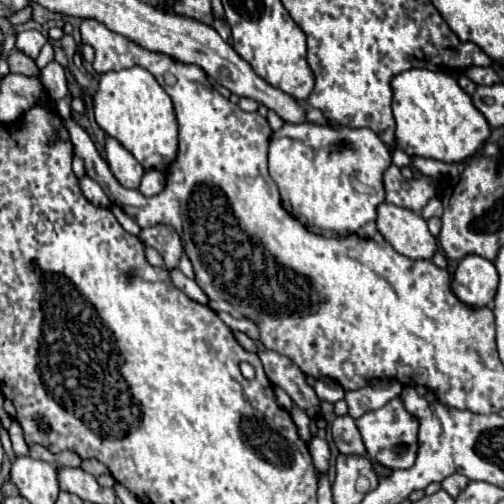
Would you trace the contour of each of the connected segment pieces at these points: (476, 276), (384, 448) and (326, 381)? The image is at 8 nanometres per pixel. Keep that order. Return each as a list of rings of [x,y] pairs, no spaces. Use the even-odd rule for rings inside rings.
[[[469,254],[461,258],[455,278],[453,278],[453,292],[469,306],[487,306],[497,292],[499,274],[491,260]]]
[[[399,396],[393,398],[391,402],[387,402],[383,408],[365,412],[361,418],[357,418],[357,428],[361,432],[367,456],[375,464],[379,464],[387,470],[403,470],[403,468],[411,468],[415,464],[417,450],[419,450],[419,442],[417,442],[419,422],[415,420],[415,416],[411,416],[405,410],[403,400]]]
[[[319,378],[314,384],[314,390],[319,400],[327,400],[327,402],[337,402],[345,396],[345,390],[339,386],[339,382],[331,380],[331,378]]]

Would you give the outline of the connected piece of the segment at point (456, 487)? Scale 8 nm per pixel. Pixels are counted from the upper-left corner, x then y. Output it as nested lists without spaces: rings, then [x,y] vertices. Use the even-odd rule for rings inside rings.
[[[453,474],[453,476],[445,478],[445,480],[441,482],[441,486],[443,486],[443,490],[445,490],[449,496],[457,498],[459,492],[467,486],[467,482],[469,482],[469,478],[465,478],[463,474]]]

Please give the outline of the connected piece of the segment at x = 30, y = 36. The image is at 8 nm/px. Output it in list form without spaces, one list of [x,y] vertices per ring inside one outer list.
[[[23,30],[15,34],[15,50],[21,50],[25,56],[37,60],[43,44],[47,42],[47,38],[37,32],[37,30]]]

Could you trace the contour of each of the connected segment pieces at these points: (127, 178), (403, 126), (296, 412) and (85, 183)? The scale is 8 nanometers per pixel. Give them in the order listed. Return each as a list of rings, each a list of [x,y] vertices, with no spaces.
[[[107,136],[105,140],[105,154],[107,154],[107,164],[113,176],[119,180],[119,184],[125,188],[139,188],[139,182],[145,170],[135,160],[135,156],[111,136]]]
[[[413,68],[393,76],[393,116],[397,122],[397,148],[405,154],[433,158],[441,162],[465,162],[473,158],[487,138],[491,126],[487,118],[473,106],[469,94],[451,74]]]
[[[293,406],[291,408],[291,418],[295,420],[295,424],[299,428],[299,436],[303,436],[303,440],[309,442],[309,438],[311,438],[311,432],[309,432],[309,416],[299,406]]]
[[[83,176],[83,178],[79,180],[79,188],[81,188],[83,196],[85,196],[91,204],[103,206],[103,208],[111,206],[111,202],[109,202],[109,198],[105,196],[105,192],[101,190],[101,186],[99,186],[95,180],[91,180],[89,176]]]

